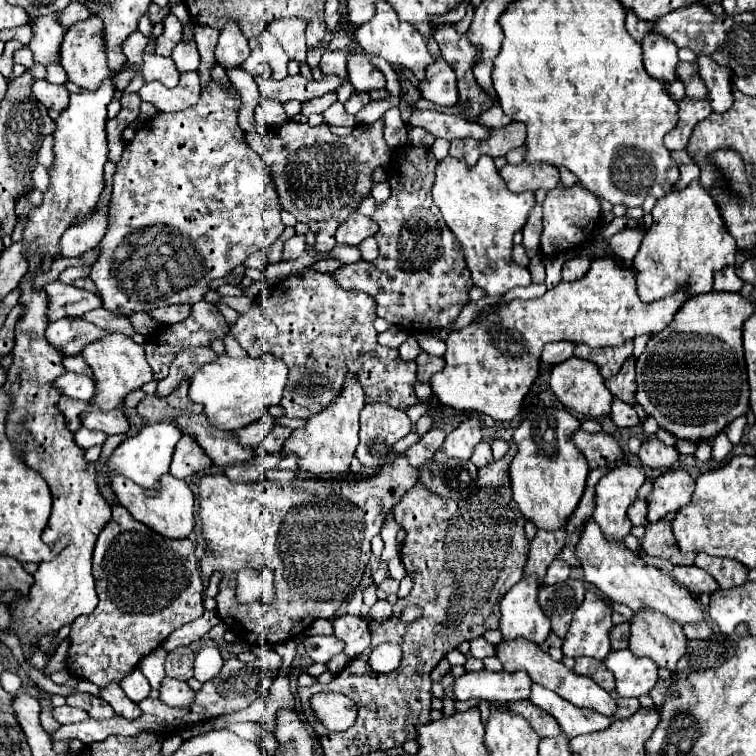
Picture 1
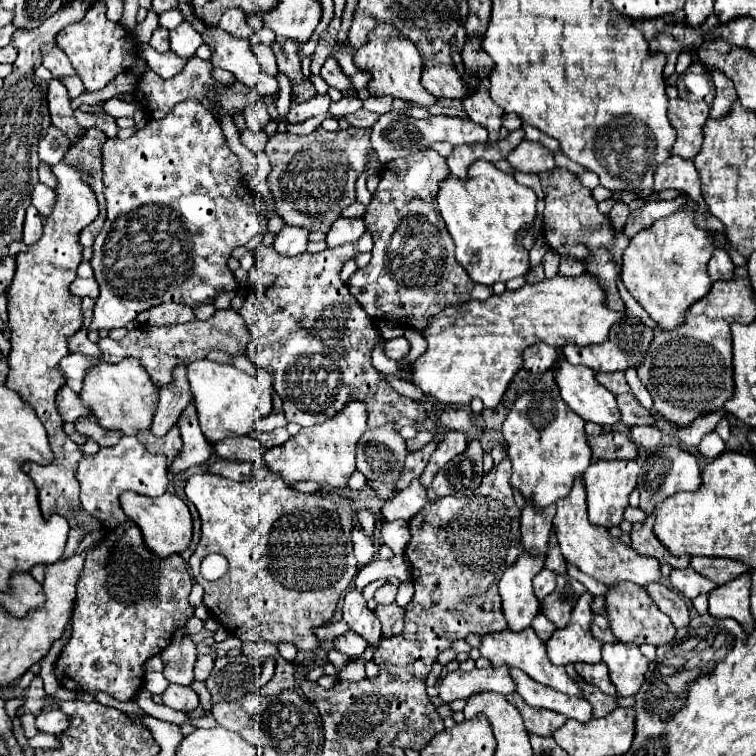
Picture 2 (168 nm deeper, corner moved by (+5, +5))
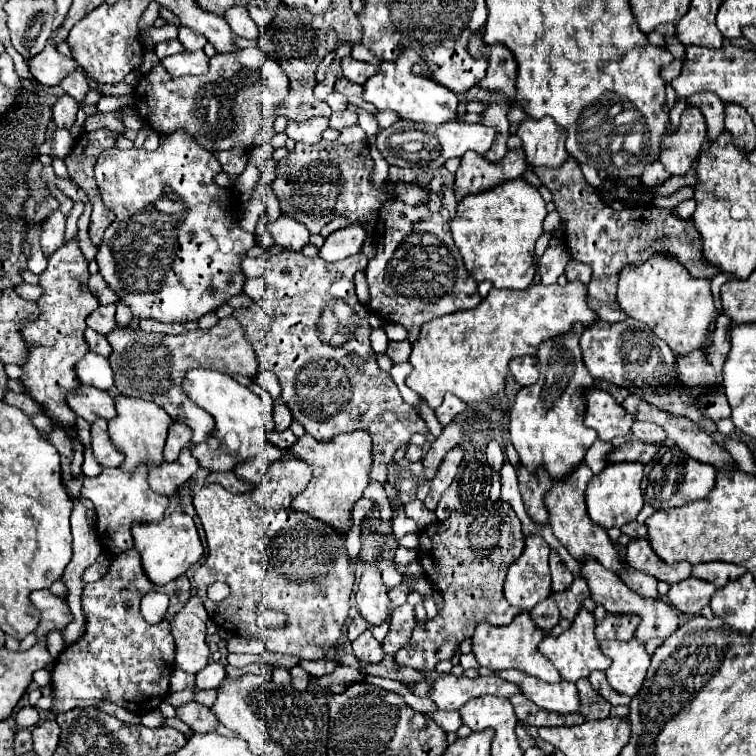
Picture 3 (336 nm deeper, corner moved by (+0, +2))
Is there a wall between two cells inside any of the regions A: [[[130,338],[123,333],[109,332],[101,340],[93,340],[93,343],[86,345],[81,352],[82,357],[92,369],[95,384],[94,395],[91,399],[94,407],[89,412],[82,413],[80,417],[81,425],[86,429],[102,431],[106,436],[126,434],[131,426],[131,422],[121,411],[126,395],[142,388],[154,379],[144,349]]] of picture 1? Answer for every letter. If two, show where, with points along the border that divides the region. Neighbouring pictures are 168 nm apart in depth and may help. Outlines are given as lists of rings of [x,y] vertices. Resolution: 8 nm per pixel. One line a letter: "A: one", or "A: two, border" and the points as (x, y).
A: two, border (94, 407), (96, 406), (105, 411), (115, 408), (120, 409)

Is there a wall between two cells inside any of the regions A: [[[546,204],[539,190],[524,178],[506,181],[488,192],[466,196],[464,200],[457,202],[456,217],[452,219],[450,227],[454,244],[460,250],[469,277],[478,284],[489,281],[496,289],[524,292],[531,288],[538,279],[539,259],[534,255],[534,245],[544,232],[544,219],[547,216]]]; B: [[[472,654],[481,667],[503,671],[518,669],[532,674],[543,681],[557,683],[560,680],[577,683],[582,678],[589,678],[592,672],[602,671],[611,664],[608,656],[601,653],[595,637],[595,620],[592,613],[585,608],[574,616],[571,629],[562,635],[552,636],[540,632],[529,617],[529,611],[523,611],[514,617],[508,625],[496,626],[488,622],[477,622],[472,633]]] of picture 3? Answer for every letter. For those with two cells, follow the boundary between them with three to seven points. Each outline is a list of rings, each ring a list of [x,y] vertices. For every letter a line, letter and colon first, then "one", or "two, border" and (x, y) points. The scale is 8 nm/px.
A: one
B: two, border (545, 636), (536, 647), (551, 662), (561, 679)

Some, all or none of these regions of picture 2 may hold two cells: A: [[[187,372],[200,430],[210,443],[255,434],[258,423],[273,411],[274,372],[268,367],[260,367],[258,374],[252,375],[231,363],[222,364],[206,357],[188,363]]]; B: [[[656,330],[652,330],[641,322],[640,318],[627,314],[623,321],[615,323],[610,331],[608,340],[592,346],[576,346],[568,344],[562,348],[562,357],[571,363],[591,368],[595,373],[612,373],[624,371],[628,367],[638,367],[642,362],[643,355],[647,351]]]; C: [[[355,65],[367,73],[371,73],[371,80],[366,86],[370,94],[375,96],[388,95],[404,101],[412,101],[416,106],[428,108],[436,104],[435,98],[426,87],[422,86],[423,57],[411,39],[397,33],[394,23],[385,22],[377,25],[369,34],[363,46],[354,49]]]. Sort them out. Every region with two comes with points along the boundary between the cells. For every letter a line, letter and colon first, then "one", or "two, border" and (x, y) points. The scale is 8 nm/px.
A: one
B: one
C: one

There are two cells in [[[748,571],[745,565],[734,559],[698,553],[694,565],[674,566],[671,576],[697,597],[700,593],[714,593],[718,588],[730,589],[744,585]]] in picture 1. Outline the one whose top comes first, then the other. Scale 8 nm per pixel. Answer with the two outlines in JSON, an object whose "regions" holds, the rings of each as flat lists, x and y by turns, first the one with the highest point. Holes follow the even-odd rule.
{"regions":[[[704,553,696,554,696,567,706,571,718,582,719,588,730,589,744,585,748,578,748,568,730,558,712,557]],[[695,564,691,566,674,566,671,576,695,597,700,593,714,593,719,588,714,577,700,569,700,567,696,567]]]}

